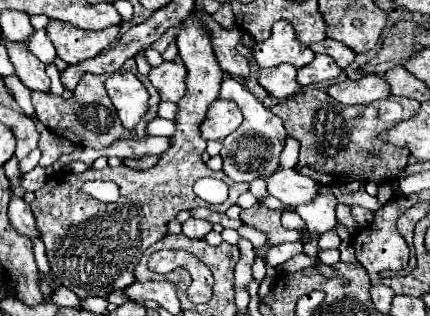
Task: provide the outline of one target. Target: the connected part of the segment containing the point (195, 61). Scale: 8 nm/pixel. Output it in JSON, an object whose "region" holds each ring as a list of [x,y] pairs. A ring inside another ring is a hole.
{"region":[[[191,16],[191,26],[185,26],[185,22],[181,24],[181,32],[177,36],[177,48],[179,48],[179,56],[187,68],[187,78],[185,78],[185,96],[177,102],[177,134],[173,134],[171,146],[161,154],[161,158],[157,160],[157,164],[149,170],[131,170],[125,166],[119,168],[91,168],[83,174],[73,174],[73,172],[57,172],[55,176],[51,176],[47,180],[47,184],[35,192],[35,200],[31,202],[31,210],[37,218],[37,230],[39,236],[45,244],[47,250],[47,258],[49,258],[49,266],[51,266],[51,274],[53,278],[69,288],[71,292],[75,292],[81,300],[89,298],[89,296],[101,296],[105,298],[107,294],[111,294],[113,290],[123,290],[127,288],[135,278],[133,278],[133,268],[139,264],[143,252],[153,246],[155,242],[159,242],[165,234],[167,234],[167,224],[181,212],[187,208],[195,208],[195,206],[207,206],[211,210],[217,212],[227,212],[237,198],[249,190],[249,184],[245,182],[233,182],[229,180],[223,172],[213,172],[209,170],[203,160],[201,154],[205,150],[205,140],[199,134],[199,126],[207,114],[209,104],[219,96],[219,86],[221,86],[221,78],[223,78],[223,70],[217,64],[217,58],[213,54],[211,48],[211,40],[209,40],[209,32],[205,30],[205,26],[201,26],[201,22],[197,22],[197,16]],[[203,176],[211,176],[211,178],[219,178],[229,186],[229,198],[223,204],[209,204],[205,200],[201,200],[199,196],[195,196],[193,192],[193,184],[203,178]],[[87,180],[111,180],[119,186],[119,200],[113,204],[103,204],[95,198],[89,198],[87,194],[81,194],[79,188],[83,182]]]}

